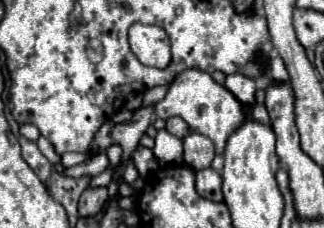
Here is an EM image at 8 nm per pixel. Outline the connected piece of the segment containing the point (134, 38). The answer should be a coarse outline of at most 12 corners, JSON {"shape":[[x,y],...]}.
{"shape":[[134,23],[128,41],[144,65],[164,69],[170,39],[158,25]]}

